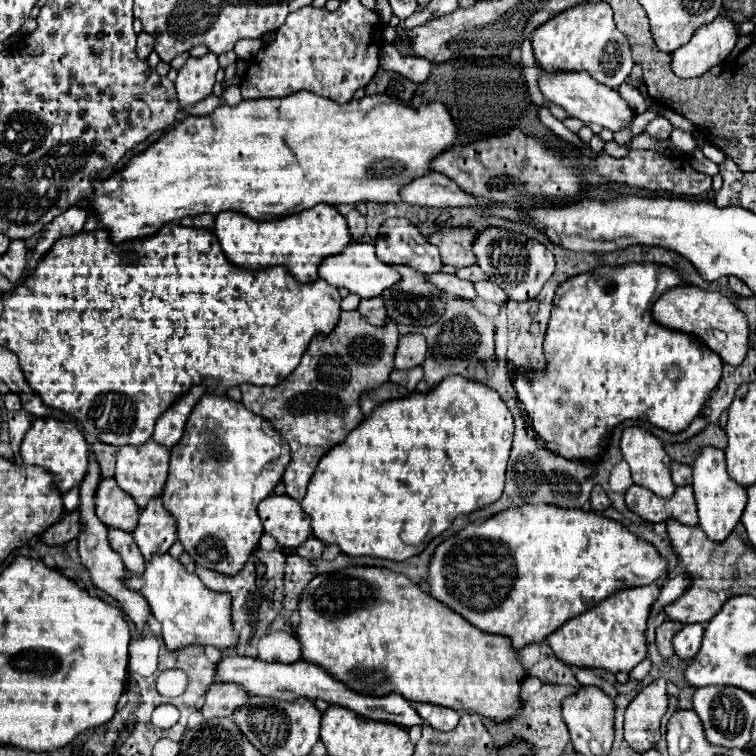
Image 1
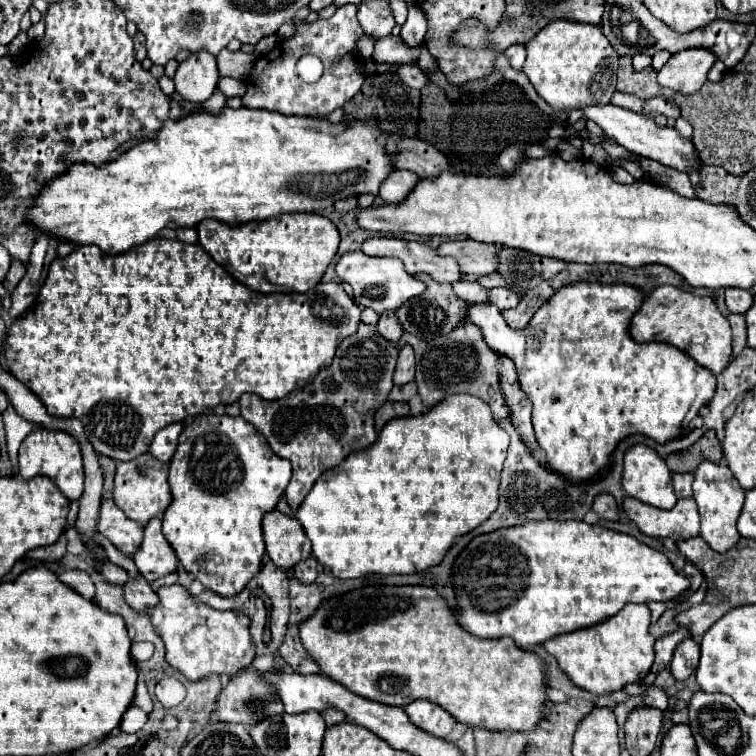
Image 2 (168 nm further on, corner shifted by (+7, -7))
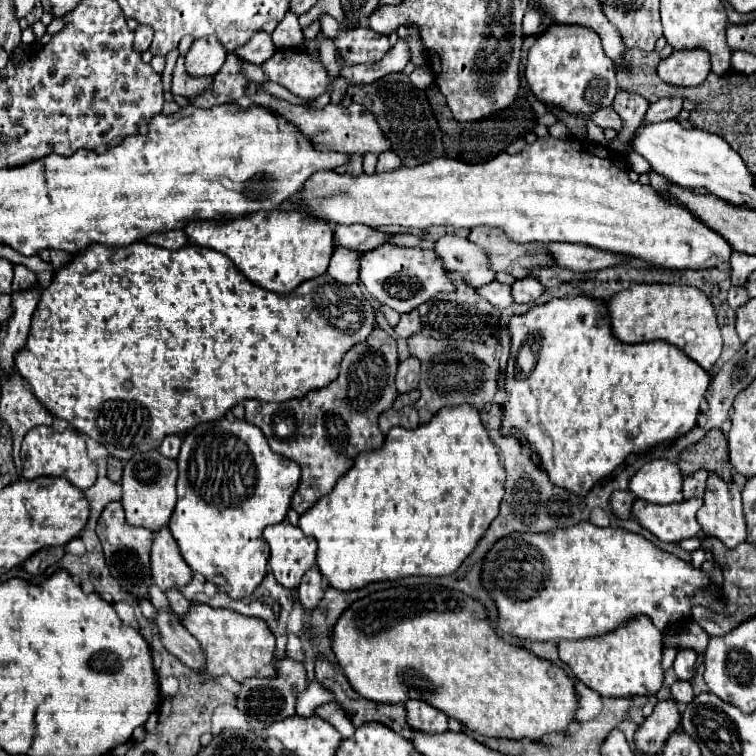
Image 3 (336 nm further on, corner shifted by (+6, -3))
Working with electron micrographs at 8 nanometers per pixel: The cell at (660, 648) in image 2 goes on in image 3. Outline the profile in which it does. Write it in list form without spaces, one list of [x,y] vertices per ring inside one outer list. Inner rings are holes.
[[[690,621],[690,623],[686,623],[686,625],[680,627],[680,629],[666,631],[663,636],[663,646],[665,648],[690,647],[690,649],[702,653],[702,651],[706,649],[708,639],[710,639],[710,635],[708,635],[702,627],[698,627],[698,623]]]

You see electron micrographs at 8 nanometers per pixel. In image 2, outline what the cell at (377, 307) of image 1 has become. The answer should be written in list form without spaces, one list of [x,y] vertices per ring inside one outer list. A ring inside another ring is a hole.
[[[383,313],[379,323],[377,323],[377,329],[385,339],[389,339],[393,343],[397,343],[401,339],[401,335],[403,335],[403,327],[401,327],[401,323],[397,323],[395,313]]]

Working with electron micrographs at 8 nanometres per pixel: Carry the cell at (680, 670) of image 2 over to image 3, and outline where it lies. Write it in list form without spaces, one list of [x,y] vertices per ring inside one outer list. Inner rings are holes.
[[[680,649],[676,659],[674,659],[674,671],[678,679],[690,681],[694,677],[694,665],[696,665],[698,653],[694,649]]]

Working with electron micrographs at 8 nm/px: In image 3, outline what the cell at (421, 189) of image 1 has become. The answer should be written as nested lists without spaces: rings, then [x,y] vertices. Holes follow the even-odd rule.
[[[386,153],[386,155],[380,155],[380,157],[378,157],[378,165],[376,165],[376,171],[378,171],[378,173],[396,171],[398,167],[402,167],[402,161],[398,159],[396,153]]]

